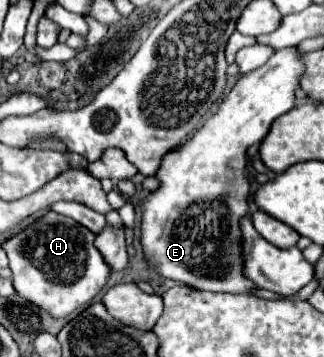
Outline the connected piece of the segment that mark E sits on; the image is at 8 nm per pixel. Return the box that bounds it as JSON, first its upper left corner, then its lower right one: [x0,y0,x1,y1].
[140,48,304,296]

